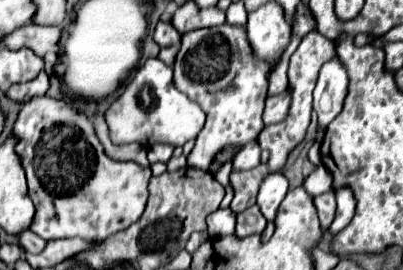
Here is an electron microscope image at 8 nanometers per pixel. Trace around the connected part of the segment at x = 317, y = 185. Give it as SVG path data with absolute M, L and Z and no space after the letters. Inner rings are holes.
M319 165L305 181L303 181L303 187L313 195L321 195L325 191L331 191L331 175L327 175L327 169L323 165Z

